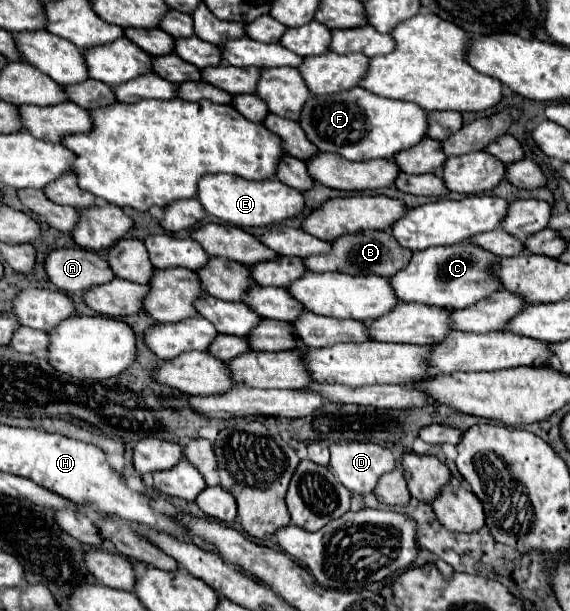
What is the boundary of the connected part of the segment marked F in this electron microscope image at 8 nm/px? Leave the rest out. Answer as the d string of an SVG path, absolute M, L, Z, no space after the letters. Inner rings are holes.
M355 86L353 90L341 90L337 94L311 96L303 104L297 124L319 152L337 152L347 160L371 160L391 158L425 138L427 114L411 102L375 96Z

